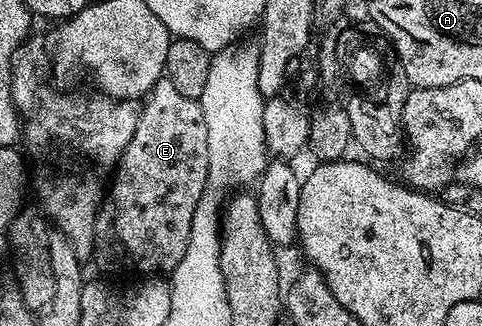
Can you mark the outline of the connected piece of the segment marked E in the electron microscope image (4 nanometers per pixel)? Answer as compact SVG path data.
M164 78L152 86L145 103L139 114L137 130L133 130L133 138L129 146L125 146L119 167L109 181L109 191L97 214L93 253L93 260L99 263L101 271L132 272L135 278L170 274L181 258L185 258L193 212L197 210L197 202L201 202L209 174L209 130L205 130L205 114L199 102L185 98L185 94L180 94L171 80Z

